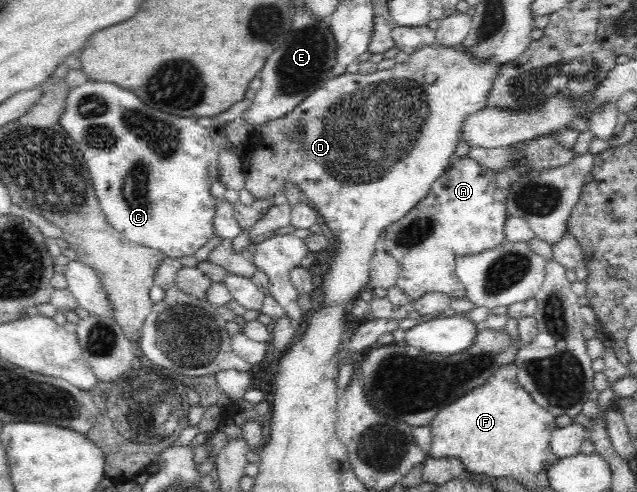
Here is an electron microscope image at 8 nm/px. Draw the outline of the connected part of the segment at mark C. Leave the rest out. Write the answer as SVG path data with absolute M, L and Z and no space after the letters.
M88 80L86 84L69 90L68 97L65 98L65 110L62 112L59 122L66 129L66 132L72 136L72 140L80 146L80 150L84 152L84 158L86 158L86 164L90 168L92 182L94 182L94 188L96 188L95 195L99 200L100 209L106 221L124 239L128 239L134 244L162 251L165 256L170 258L182 259L182 256L193 256L194 252L200 250L200 247L208 243L208 240L213 237L213 216L216 211L217 202L212 196L211 186L216 178L218 178L218 158L221 149L214 143L212 129L202 126L196 118L183 118L176 114L168 114L150 108L150 106L146 106L141 98L136 96L134 92L130 92L130 90L124 90L124 88L114 86L110 82L94 82L94 80Z

